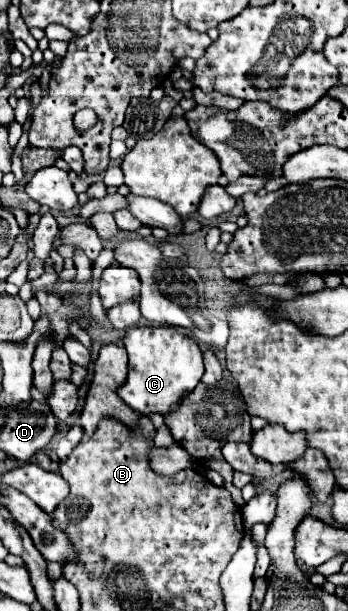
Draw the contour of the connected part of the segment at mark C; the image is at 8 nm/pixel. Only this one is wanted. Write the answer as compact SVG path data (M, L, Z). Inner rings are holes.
M130 328L124 334L124 346L128 352L128 376L116 394L142 416L168 414L178 408L182 396L186 396L200 382L204 374L202 350L182 330L174 328Z

